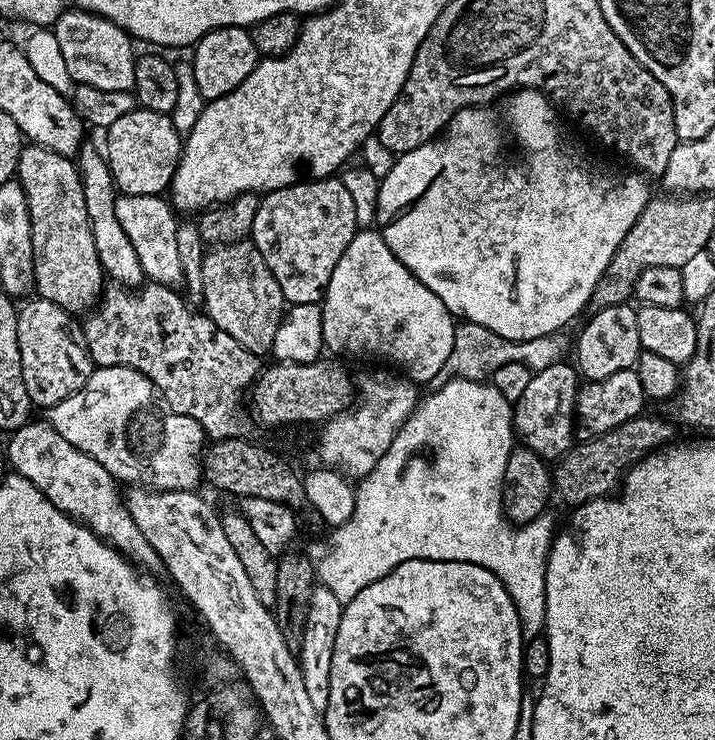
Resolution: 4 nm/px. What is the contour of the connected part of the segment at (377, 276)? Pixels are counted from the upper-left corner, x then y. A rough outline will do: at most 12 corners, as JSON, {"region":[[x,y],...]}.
{"region":[[357,231],[324,291],[324,348],[435,381],[457,321]]}

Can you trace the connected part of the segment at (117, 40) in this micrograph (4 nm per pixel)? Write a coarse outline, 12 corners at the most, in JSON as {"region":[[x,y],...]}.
{"region":[[69,10],[54,31],[76,84],[134,89],[133,37]]}

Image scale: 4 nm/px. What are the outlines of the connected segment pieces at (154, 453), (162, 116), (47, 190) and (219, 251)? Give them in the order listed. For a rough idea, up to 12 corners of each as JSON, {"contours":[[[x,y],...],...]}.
{"contours":[[[132,367],[46,423],[119,483],[193,491],[204,431]],[[137,106],[106,129],[122,196],[167,193],[182,134]],[[29,143],[35,295],[67,312],[106,287],[77,161]],[[251,239],[205,251],[199,295],[214,326],[258,357],[285,317]]]}

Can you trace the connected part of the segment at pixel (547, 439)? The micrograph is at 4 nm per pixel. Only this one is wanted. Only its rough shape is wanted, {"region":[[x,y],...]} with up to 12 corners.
{"region":[[568,362],[529,377],[514,436],[545,462],[574,443],[582,377]]}

